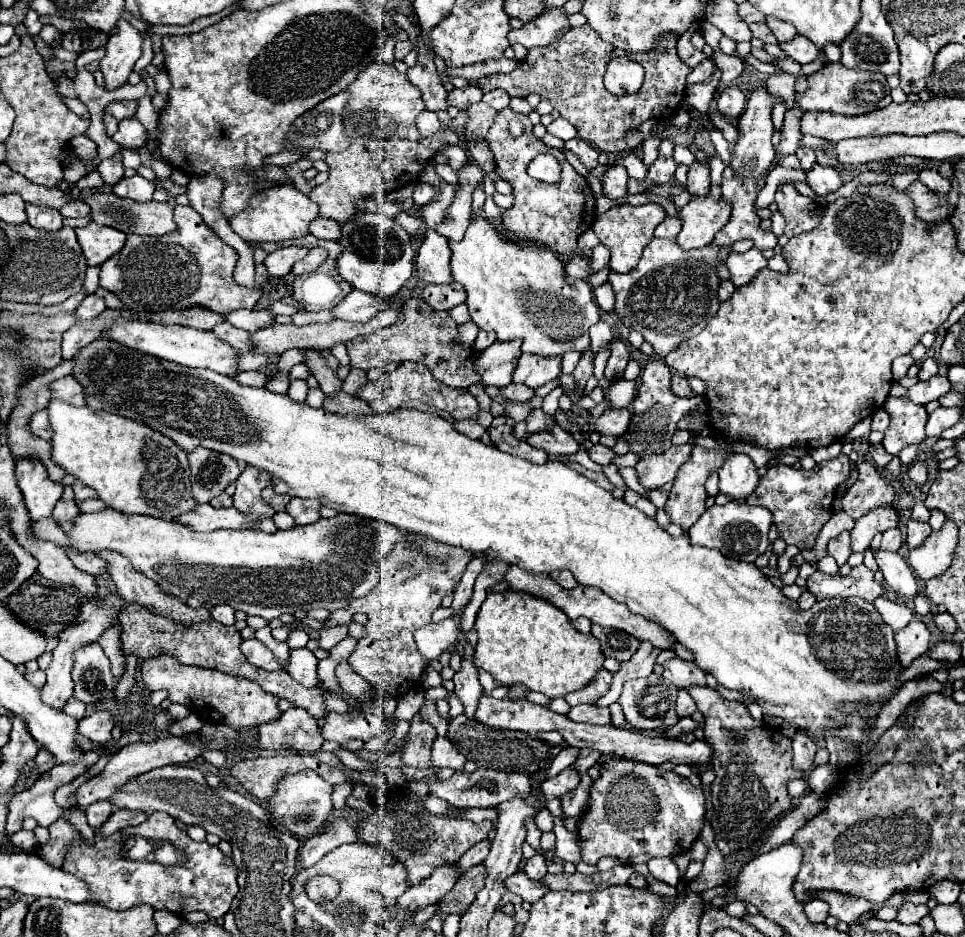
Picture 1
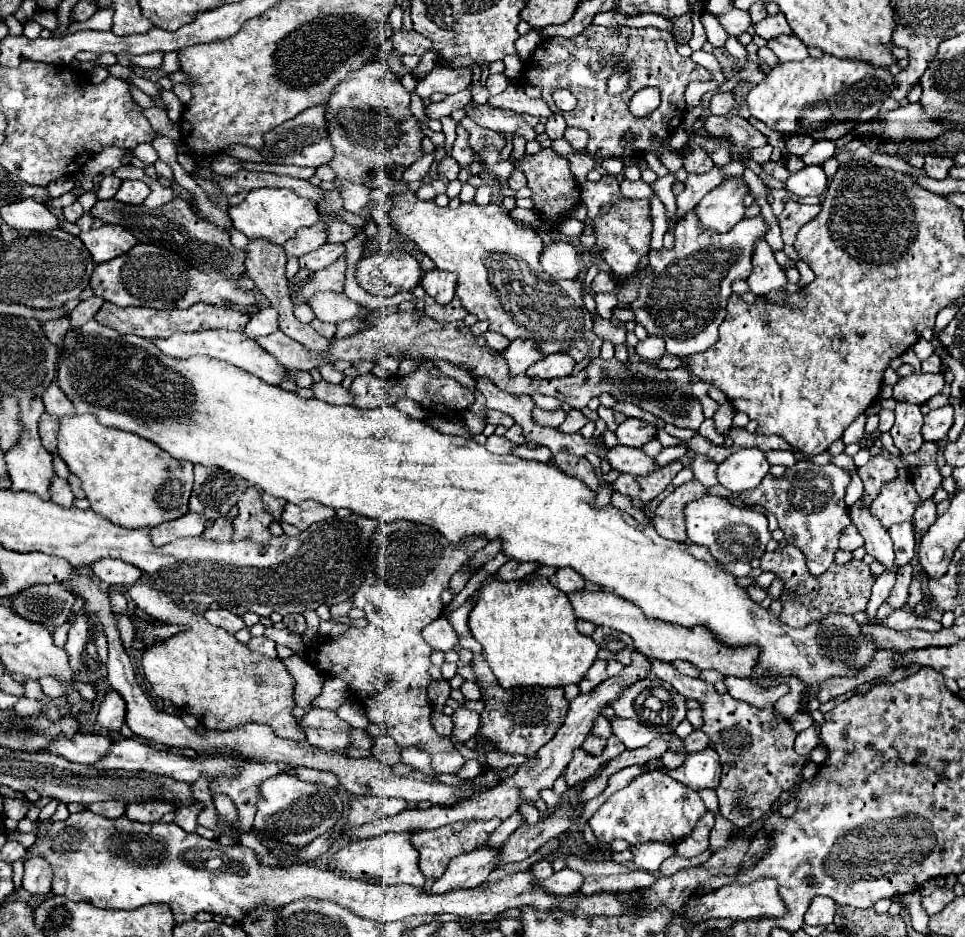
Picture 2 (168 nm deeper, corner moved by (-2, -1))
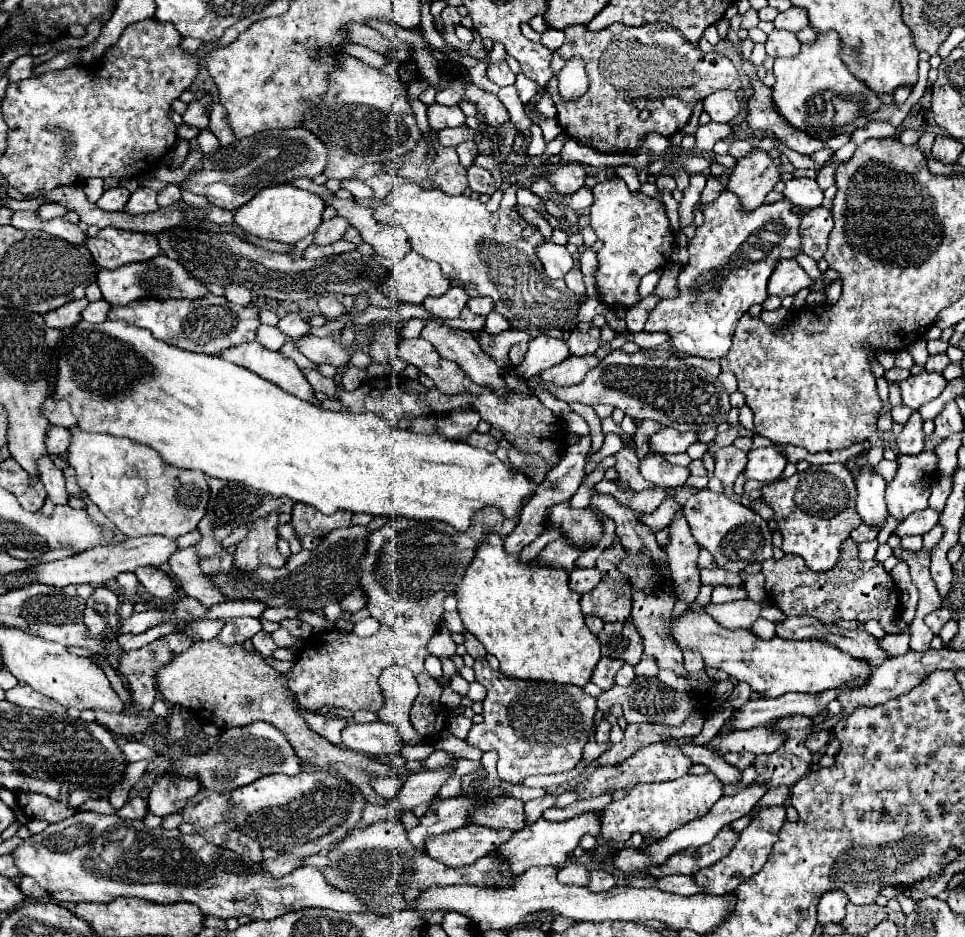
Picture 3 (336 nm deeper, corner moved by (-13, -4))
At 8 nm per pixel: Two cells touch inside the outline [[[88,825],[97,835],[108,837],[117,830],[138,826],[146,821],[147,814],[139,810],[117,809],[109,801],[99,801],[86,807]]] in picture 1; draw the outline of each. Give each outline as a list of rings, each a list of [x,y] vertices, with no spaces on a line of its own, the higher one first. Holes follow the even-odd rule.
[[[106,800],[90,804],[90,807],[85,809],[88,825],[96,832],[97,828],[100,828],[100,825],[104,824],[110,815],[113,814],[113,811],[113,803]]]
[[[114,808],[113,814],[110,815],[104,824],[97,828],[96,834],[102,837],[114,835],[117,830],[138,826],[146,821],[147,814],[139,810],[117,809]]]

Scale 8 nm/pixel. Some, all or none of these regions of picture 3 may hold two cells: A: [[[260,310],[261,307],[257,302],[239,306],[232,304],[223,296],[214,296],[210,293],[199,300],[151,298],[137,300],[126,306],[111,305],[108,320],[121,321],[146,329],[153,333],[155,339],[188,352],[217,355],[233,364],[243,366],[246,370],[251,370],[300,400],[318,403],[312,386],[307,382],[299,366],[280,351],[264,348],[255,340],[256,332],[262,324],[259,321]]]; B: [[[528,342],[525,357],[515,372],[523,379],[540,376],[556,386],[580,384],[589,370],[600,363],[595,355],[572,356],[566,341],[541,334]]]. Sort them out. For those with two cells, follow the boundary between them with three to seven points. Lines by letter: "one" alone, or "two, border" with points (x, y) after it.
A: two, border (254, 340), (231, 345), (218, 351), (216, 354)
B: two, border (570, 355), (545, 369), (540, 375)

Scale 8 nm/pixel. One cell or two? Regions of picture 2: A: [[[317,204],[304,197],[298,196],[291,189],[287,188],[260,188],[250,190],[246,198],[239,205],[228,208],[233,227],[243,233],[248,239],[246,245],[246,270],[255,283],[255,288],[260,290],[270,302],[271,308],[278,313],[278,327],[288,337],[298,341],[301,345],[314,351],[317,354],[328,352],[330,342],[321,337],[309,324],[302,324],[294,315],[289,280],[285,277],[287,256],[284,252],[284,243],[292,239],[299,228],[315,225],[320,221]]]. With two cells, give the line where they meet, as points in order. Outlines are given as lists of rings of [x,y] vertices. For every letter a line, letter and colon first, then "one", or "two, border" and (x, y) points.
A: two, border (250, 239), (262, 237), (283, 246)

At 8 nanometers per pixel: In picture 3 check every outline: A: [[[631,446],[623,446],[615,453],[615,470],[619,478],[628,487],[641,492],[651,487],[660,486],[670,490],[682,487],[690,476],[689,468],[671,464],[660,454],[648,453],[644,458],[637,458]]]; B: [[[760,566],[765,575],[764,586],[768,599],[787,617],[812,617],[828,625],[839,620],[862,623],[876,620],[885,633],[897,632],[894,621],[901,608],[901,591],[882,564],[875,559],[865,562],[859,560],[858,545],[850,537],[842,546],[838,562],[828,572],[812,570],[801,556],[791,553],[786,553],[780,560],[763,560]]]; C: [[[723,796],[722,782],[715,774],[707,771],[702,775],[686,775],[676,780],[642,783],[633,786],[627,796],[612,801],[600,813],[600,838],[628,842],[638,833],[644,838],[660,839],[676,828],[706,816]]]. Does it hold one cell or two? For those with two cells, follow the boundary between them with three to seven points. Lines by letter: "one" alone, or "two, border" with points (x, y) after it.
A: two, border (640, 459), (638, 462), (638, 472), (653, 485)
B: one
C: one

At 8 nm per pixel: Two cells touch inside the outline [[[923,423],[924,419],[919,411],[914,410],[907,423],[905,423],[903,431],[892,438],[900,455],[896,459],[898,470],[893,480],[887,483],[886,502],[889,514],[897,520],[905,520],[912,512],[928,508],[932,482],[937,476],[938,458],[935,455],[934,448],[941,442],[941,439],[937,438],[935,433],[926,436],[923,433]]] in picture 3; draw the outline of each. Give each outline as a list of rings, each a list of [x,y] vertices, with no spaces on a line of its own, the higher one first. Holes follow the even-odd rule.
[[[918,410],[911,413],[911,417],[905,423],[903,431],[897,436],[893,436],[892,440],[897,445],[900,455],[915,456],[919,454],[924,446],[926,435],[923,433],[924,419]]]
[[[935,433],[926,436],[923,450],[915,456],[898,455],[898,470],[891,482],[887,483],[886,502],[889,514],[897,520],[905,520],[912,512],[928,508],[932,482],[937,476],[938,458],[935,455],[935,445],[941,442]]]

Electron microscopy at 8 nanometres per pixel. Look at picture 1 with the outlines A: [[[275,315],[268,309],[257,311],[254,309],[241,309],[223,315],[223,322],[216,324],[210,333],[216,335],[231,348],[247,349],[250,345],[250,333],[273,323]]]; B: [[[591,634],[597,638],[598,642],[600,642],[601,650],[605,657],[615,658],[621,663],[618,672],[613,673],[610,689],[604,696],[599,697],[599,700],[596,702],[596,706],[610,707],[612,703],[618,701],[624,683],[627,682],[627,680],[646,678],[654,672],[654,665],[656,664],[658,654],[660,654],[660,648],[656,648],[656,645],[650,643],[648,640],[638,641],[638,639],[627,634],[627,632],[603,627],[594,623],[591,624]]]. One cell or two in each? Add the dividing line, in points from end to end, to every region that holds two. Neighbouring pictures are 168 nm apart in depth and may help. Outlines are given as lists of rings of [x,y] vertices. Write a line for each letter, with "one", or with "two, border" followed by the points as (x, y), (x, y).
A: two, border (223, 321), (237, 327), (250, 332)
B: two, border (641, 641), (630, 657), (620, 662)

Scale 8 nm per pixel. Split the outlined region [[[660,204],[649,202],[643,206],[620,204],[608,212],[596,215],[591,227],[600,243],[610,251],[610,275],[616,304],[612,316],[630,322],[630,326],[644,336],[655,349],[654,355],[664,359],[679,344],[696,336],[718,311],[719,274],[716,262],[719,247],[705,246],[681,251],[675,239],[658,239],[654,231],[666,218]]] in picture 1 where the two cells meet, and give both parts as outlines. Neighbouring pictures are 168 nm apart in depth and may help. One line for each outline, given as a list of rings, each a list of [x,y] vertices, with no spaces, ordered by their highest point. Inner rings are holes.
[[[649,202],[643,206],[631,206],[630,204],[620,204],[612,206],[608,212],[596,215],[591,227],[600,243],[604,244],[610,251],[610,262],[608,266],[611,272],[630,272],[638,265],[642,259],[643,250],[649,242],[654,239],[654,231],[666,218],[665,209],[660,204]]]
[[[654,238],[643,250],[642,259],[630,272],[611,272],[608,278],[614,290],[616,304],[612,316],[630,322],[655,349],[654,355],[664,359],[679,344],[696,336],[718,311],[719,274],[716,262],[719,247],[705,246],[681,251],[675,239]]]

